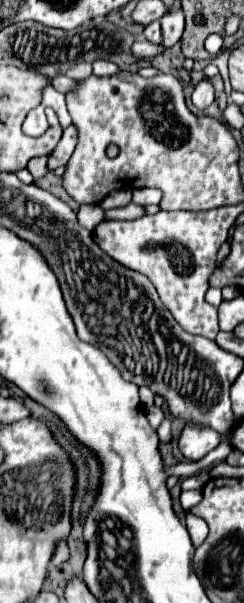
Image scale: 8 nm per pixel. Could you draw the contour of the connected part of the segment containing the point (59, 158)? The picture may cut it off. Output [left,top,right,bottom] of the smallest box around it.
[47,124,77,170]

